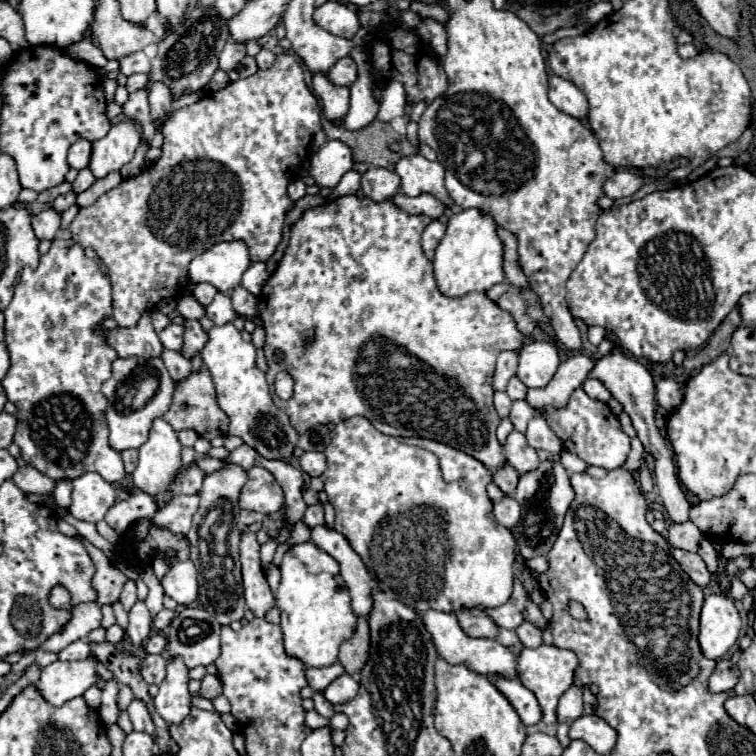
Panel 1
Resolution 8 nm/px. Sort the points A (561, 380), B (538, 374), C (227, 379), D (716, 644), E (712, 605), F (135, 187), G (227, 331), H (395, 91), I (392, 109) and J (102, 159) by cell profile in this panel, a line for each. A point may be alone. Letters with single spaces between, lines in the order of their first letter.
A
B
C G
D E
F
H I
J

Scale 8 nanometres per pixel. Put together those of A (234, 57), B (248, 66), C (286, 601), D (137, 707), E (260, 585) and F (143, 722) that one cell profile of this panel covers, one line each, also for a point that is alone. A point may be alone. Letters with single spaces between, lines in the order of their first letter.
A
B
C
D F
E

